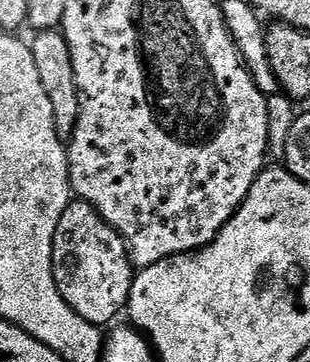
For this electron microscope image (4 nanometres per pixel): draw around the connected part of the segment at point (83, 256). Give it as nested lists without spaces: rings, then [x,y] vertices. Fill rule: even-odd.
[[[73,200],[62,212],[58,232],[54,232],[52,271],[62,300],[82,320],[104,328],[107,322],[115,323],[115,318],[125,313],[134,277],[130,251],[124,237],[89,202]]]

